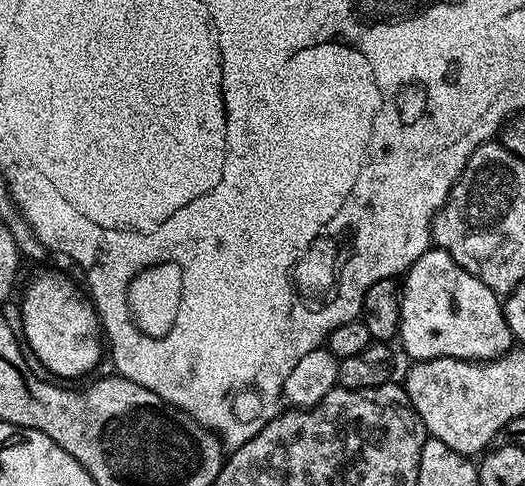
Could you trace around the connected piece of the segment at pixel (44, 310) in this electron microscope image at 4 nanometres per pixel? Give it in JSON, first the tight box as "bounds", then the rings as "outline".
{"bounds":[20,273,104,378],"outline":[[[38,273],[20,296],[25,345],[32,347],[36,359],[40,359],[55,378],[82,377],[104,357],[104,334],[98,310],[79,285],[66,273]]]}

